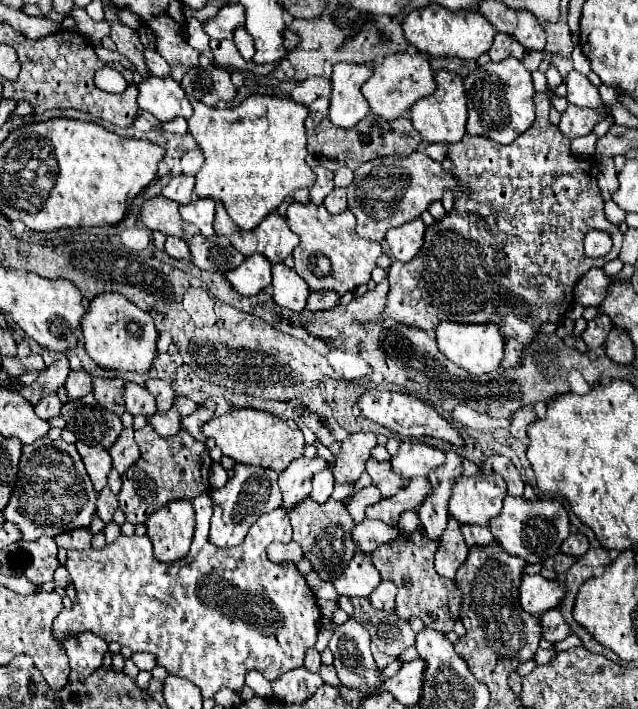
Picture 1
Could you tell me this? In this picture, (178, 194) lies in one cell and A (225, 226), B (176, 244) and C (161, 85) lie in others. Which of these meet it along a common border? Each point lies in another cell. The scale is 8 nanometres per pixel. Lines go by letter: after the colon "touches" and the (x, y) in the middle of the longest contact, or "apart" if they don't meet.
A: apart
B: apart
C: apart

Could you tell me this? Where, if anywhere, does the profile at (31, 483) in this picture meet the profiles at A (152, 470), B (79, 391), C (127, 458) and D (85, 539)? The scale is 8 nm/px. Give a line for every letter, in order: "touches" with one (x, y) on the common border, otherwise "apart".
A: apart
B: apart
C: apart
D: touches (71, 529)

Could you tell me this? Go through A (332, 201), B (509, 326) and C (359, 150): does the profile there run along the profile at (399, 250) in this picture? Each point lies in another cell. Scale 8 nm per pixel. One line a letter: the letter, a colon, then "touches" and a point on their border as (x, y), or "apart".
A: apart
B: touches (415, 253)
C: apart

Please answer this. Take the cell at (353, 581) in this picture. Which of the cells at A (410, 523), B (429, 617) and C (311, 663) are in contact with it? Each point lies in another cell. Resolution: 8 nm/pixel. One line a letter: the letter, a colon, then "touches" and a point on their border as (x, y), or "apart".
A: apart
B: touches (375, 567)
C: apart

